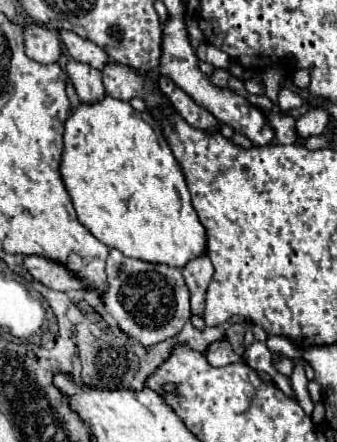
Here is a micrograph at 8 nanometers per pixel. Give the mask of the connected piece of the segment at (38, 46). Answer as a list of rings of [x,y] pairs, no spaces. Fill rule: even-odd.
[[[23,23],[25,53],[37,63],[55,63],[61,55],[61,45],[57,33],[49,31],[39,23]]]

